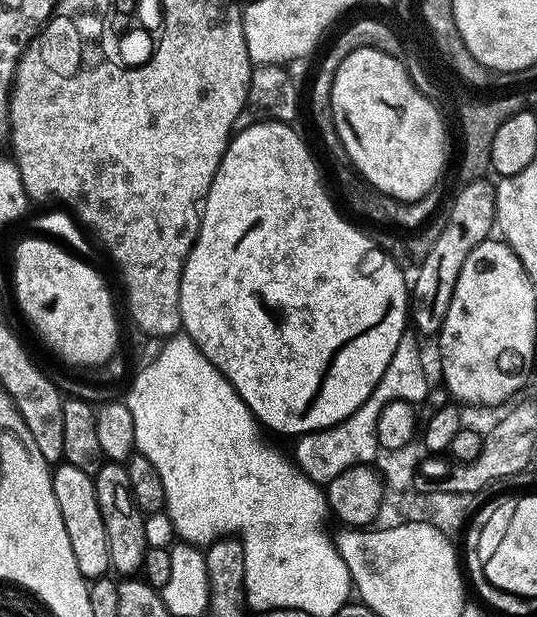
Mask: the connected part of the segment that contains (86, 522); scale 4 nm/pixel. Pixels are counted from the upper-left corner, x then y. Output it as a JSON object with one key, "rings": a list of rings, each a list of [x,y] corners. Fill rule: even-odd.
{"rings":[[[60,462],[54,465],[51,481],[53,495],[57,497],[57,506],[61,510],[61,522],[65,522],[65,531],[69,533],[69,546],[73,549],[77,570],[81,570],[83,579],[88,582],[106,577],[112,571],[109,538],[105,534],[105,521],[101,519],[101,506],[97,506],[94,479],[85,474],[85,470],[77,470],[77,466]]]}

